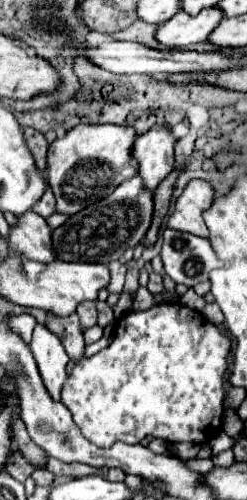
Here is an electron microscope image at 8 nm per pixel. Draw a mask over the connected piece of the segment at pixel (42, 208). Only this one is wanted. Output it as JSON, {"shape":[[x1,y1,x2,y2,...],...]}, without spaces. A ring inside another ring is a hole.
{"shape":[[47,183,47,193,43,193,43,197,33,205,33,211,39,213,41,217,49,217,51,213,55,213,55,197,51,193,49,183]]}

